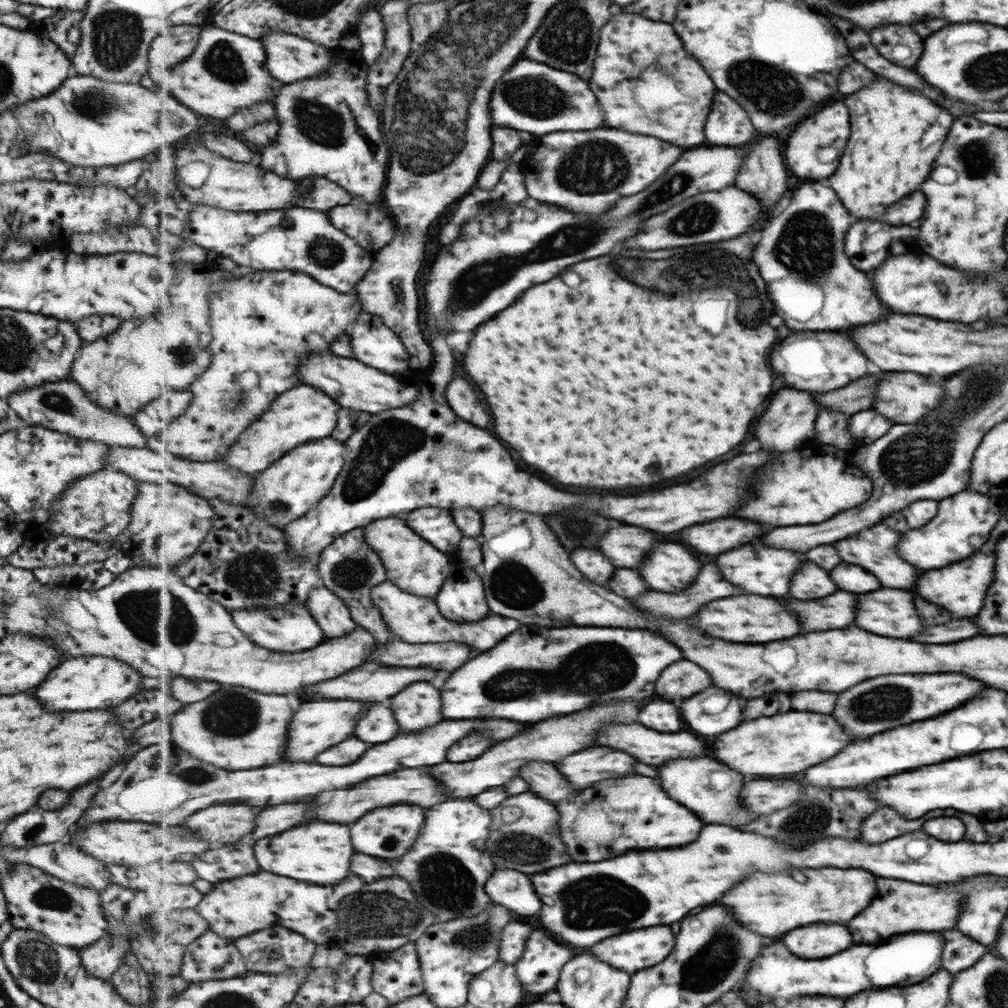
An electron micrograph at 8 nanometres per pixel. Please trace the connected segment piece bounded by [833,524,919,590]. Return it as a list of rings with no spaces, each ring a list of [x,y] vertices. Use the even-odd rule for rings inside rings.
[[[875,524],[867,530],[863,529],[863,532],[857,532],[849,538],[843,538],[843,540],[837,540],[833,546],[837,550],[837,556],[841,556],[843,562],[851,562],[851,564],[859,564],[861,568],[865,568],[867,572],[871,572],[879,582],[881,586],[887,586],[887,588],[901,588],[901,590],[907,590],[911,588],[917,577],[919,576],[919,570],[911,568],[909,564],[905,564],[901,558],[897,558],[895,554],[895,544],[897,544],[897,530],[889,530],[882,524]]]

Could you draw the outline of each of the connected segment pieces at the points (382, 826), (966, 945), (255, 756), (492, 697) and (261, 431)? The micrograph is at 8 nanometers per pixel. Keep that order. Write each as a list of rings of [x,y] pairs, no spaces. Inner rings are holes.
[[[414,804],[385,806],[367,814],[367,818],[359,818],[359,822],[351,824],[351,834],[355,834],[355,850],[371,856],[392,860],[402,857],[413,849],[426,824],[426,809]]]
[[[956,929],[939,931],[942,941],[941,969],[955,975],[975,964],[988,951],[988,946],[977,944]]]
[[[233,685],[222,688],[219,694],[212,694],[197,704],[187,704],[173,716],[175,744],[191,756],[227,770],[249,770],[279,762],[287,748],[289,722],[295,712],[289,698],[295,698]]]
[[[521,626],[504,638],[489,652],[481,653],[475,660],[468,660],[443,688],[443,714],[447,720],[471,718],[507,718],[518,723],[535,723],[555,716],[581,712],[599,703],[609,703],[617,698],[643,700],[653,694],[655,682],[661,672],[683,658],[683,652],[651,630],[627,628],[597,628],[597,626],[571,626],[571,628],[539,628]]]
[[[302,384],[283,394],[283,398],[279,398],[279,402],[275,402],[275,406],[271,406],[271,410],[267,410],[267,414],[263,414],[263,418],[259,418],[259,422],[255,422],[255,426],[251,426],[247,434],[243,434],[243,442],[237,442],[239,446],[235,446],[235,450],[231,450],[229,456],[223,460],[231,468],[247,474],[263,472],[289,450],[305,442],[332,436],[338,426],[338,414],[342,409],[331,395],[314,386]]]

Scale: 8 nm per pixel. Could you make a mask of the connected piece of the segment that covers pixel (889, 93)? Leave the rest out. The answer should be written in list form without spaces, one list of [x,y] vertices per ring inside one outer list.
[[[875,80],[863,88],[859,88],[859,92],[853,92],[845,98],[847,106],[851,106],[851,146],[847,146],[847,150],[843,150],[841,158],[839,158],[839,170],[835,170],[835,174],[831,174],[831,178],[827,177],[824,182],[830,182],[831,190],[834,190],[840,199],[843,207],[855,218],[861,220],[873,220],[879,214],[883,214],[883,210],[897,202],[899,198],[907,196],[909,192],[915,192],[919,188],[919,184],[925,180],[925,176],[931,172],[931,164],[935,160],[935,156],[923,156],[919,154],[919,136],[923,134],[923,130],[927,130],[935,120],[939,118],[939,106],[935,106],[933,100],[929,100],[927,96],[905,88],[905,86],[897,86],[897,84],[889,84],[885,80]]]

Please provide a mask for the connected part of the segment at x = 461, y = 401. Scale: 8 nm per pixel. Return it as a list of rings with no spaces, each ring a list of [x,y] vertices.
[[[457,376],[448,386],[446,397],[461,418],[465,418],[467,422],[475,422],[475,426],[489,426],[491,416],[479,400],[479,394],[473,390],[471,382]]]

